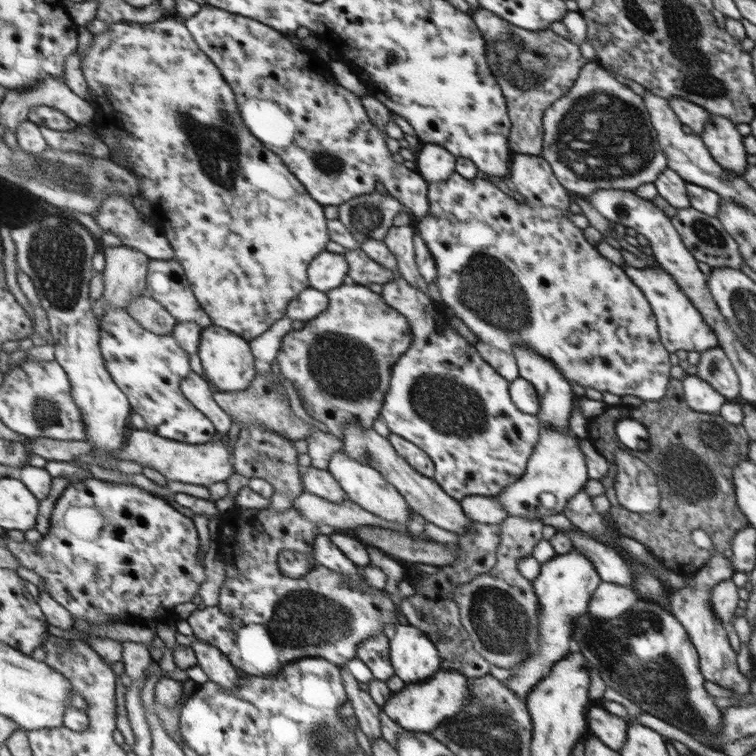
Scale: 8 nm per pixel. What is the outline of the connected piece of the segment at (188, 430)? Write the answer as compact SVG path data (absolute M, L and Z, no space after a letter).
M109 306L107 315L102 320L101 347L105 353L106 364L113 373L114 380L129 395L134 412L140 414L147 423L147 429L158 432L160 436L172 440L180 440L190 444L206 444L214 440L219 433L215 422L202 409L186 396L182 383L187 376L193 374L190 364L190 353L181 344L174 334L162 335L147 329L141 321L136 320L126 308L113 308Z

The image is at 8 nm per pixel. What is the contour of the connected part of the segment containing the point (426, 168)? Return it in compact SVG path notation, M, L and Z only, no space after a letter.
M421 144L416 152L416 170L430 182L446 180L455 171L456 157L436 144Z

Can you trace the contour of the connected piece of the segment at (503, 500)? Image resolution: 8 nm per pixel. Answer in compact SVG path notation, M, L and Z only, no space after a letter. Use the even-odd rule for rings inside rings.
M542 427L540 433L540 442L528 462L524 476L497 496L500 504L506 508L508 517L541 520L544 516L564 513L569 501L585 488L589 480L588 460L576 435L570 432L560 432L557 428L545 427ZM540 494L553 494L556 498L555 507L548 510L542 506L539 501Z

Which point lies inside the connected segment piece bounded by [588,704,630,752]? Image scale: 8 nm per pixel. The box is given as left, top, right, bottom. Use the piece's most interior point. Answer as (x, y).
(609, 728)

